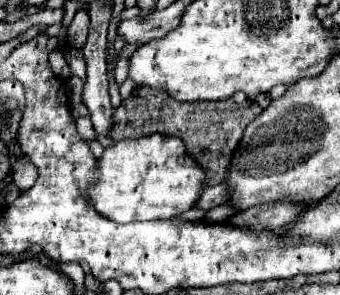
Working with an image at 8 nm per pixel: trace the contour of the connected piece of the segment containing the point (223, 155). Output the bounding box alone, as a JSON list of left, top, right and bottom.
[110,87,262,185]

